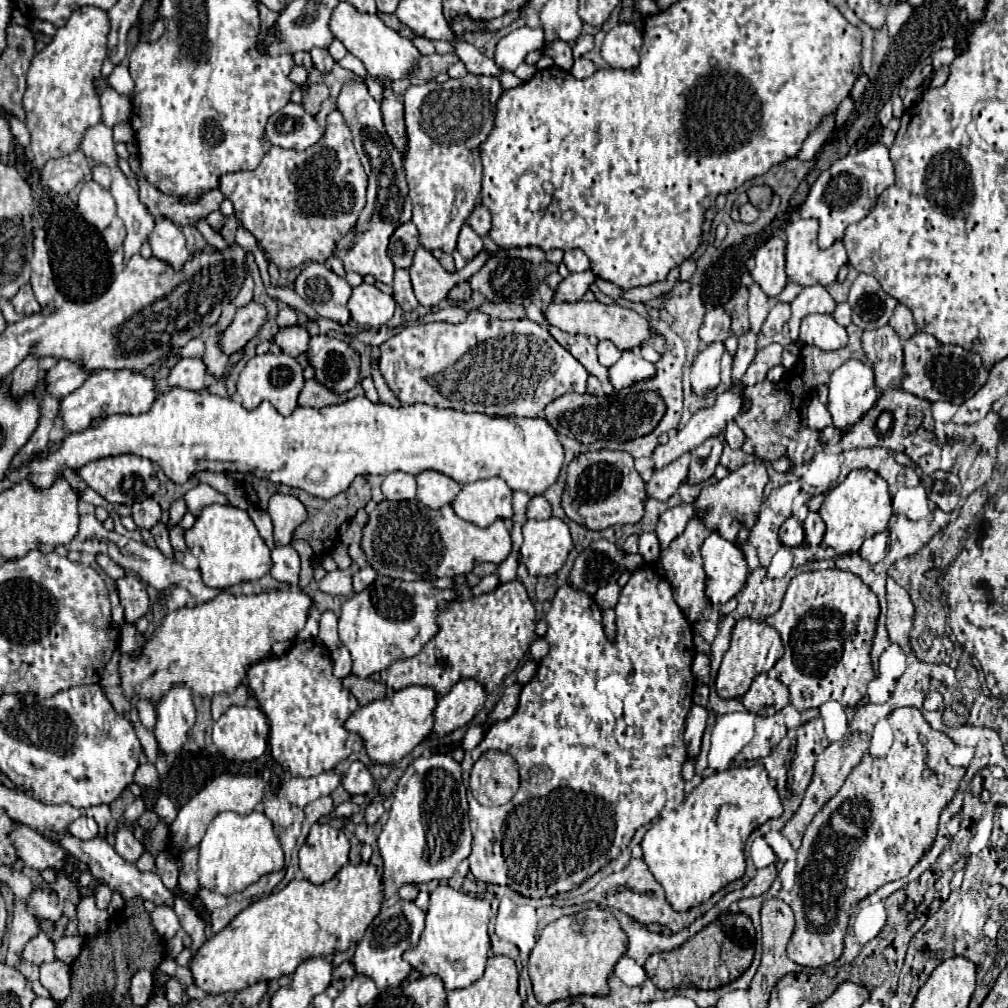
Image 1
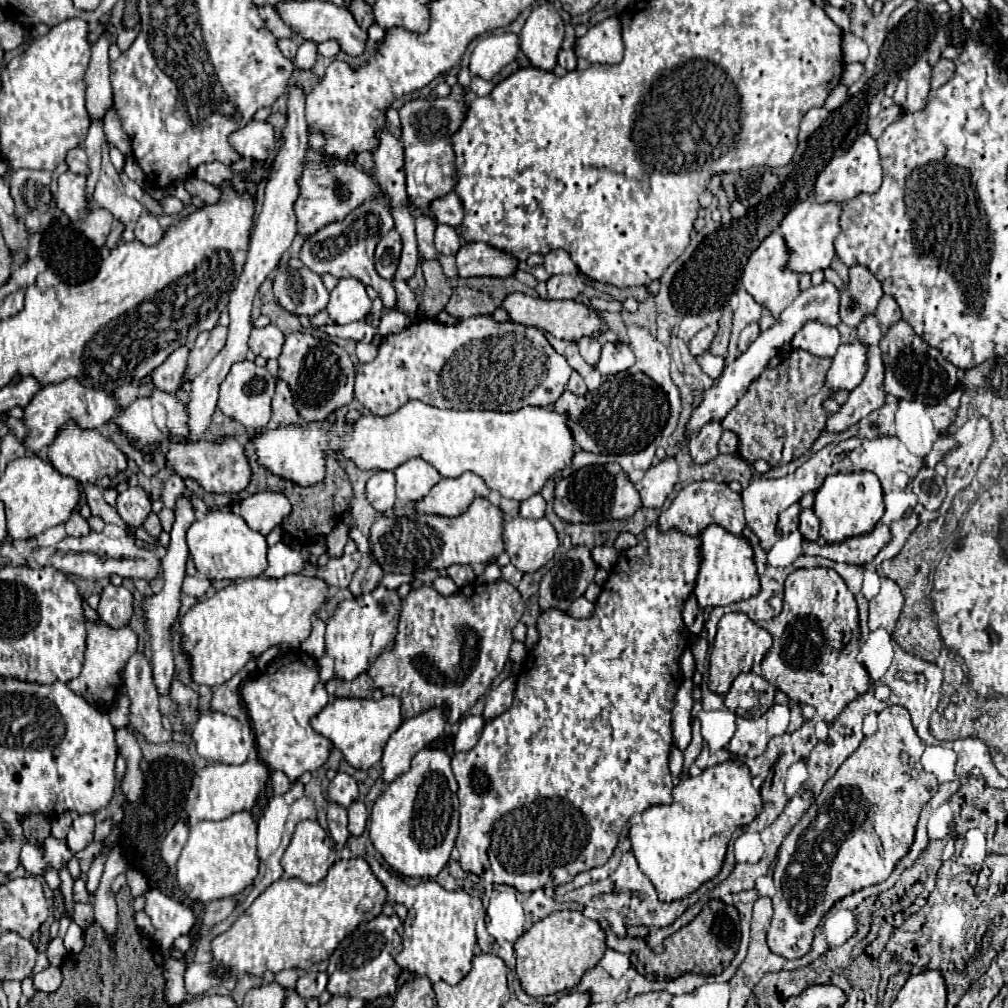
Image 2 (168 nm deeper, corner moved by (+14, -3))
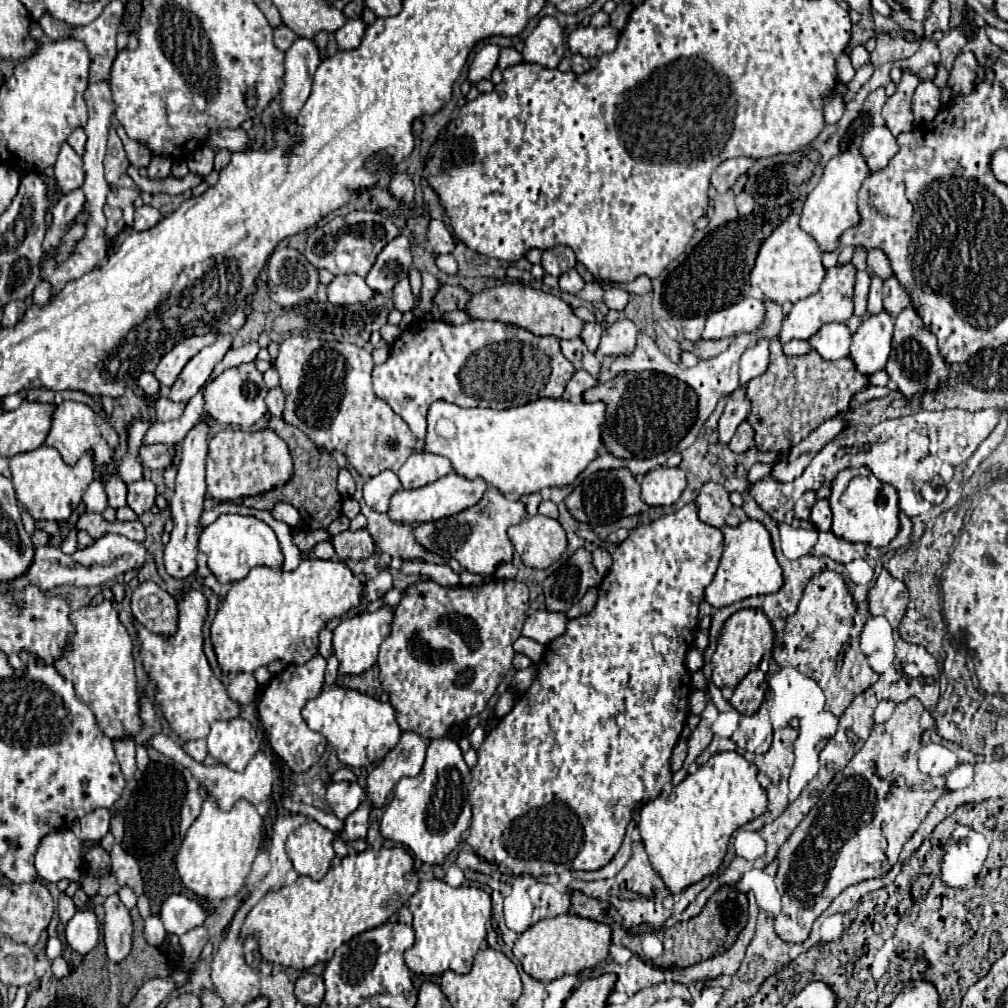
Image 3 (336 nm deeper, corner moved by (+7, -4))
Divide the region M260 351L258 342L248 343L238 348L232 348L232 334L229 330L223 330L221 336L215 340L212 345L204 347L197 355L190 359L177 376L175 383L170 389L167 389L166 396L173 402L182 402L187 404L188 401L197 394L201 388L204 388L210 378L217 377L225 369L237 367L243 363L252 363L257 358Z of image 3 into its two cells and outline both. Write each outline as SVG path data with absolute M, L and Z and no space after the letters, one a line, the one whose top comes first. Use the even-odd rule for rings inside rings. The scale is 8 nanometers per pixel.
M223 330L221 336L218 336L212 345L204 347L187 362L175 383L170 389L167 389L166 396L169 400L187 404L212 378L215 366L223 360L223 356L227 354L229 348L232 348L231 331Z
M258 342L248 343L247 345L240 346L238 348L229 348L227 354L223 356L223 360L217 363L215 366L212 378L217 377L225 369L231 367L237 367L243 363L252 363L257 358L257 354L260 351Z

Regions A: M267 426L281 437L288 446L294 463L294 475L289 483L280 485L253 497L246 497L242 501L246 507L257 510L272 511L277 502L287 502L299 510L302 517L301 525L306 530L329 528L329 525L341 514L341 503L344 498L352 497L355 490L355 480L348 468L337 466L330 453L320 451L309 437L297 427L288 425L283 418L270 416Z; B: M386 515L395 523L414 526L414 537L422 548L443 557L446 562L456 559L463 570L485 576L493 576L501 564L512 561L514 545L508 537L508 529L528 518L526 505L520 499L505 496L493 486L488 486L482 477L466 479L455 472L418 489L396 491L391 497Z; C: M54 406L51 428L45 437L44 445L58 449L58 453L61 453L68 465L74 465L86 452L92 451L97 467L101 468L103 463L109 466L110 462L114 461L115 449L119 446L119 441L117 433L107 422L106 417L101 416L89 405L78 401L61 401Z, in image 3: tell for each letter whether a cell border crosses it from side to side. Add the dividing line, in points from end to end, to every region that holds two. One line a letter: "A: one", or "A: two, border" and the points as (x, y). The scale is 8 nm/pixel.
A: two, border (340, 468), (337, 474), (337, 490), (343, 498)
B: two, border (488, 486), (480, 499), (472, 505), (450, 516), (435, 520), (431, 519), (414, 526)
C: one

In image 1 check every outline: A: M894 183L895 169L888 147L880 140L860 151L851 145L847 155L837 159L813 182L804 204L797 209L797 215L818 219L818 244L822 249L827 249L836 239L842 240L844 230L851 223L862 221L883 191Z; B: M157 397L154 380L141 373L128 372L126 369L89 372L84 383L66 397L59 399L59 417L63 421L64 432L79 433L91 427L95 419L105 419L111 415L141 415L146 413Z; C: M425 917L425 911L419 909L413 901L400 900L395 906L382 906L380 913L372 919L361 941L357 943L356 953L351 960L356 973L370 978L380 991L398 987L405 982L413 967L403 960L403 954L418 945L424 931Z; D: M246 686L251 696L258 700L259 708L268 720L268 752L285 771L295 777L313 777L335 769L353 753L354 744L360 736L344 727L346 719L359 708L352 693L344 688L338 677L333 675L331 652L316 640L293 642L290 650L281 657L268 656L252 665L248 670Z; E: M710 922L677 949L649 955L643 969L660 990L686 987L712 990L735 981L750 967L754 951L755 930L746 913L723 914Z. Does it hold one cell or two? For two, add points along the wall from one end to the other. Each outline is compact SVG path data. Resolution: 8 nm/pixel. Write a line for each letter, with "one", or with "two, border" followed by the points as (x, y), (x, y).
A: one
B: one
C: one
D: one
E: one

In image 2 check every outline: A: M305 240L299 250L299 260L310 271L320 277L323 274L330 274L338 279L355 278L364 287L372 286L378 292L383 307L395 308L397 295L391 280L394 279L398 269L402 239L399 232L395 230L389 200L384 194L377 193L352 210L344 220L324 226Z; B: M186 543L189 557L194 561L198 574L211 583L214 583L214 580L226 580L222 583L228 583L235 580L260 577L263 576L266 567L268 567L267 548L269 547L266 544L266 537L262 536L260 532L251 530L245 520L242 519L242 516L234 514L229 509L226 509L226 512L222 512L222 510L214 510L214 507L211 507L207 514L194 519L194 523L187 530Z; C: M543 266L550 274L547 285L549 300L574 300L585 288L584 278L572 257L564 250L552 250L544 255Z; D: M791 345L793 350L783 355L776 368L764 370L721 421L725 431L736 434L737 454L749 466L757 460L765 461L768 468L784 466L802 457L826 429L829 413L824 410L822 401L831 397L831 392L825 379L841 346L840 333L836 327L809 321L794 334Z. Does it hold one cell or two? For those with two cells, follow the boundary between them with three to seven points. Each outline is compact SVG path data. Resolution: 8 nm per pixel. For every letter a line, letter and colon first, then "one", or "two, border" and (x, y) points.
A: two, border (394, 229), (391, 228), (377, 242), (374, 248), (374, 267), (379, 275), (390, 281)
B: one
C: two, border (578, 274), (557, 273), (551, 277)
D: two, border (793, 349), (801, 348), (813, 355), (832, 358)

